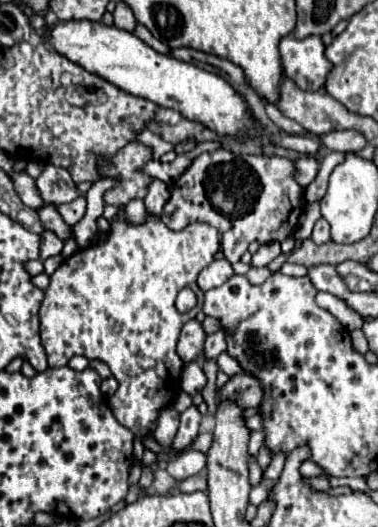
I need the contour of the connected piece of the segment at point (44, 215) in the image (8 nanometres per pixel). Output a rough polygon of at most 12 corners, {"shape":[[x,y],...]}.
{"shape":[[53,205],[39,207],[43,227],[57,233],[59,239],[73,237]]}

